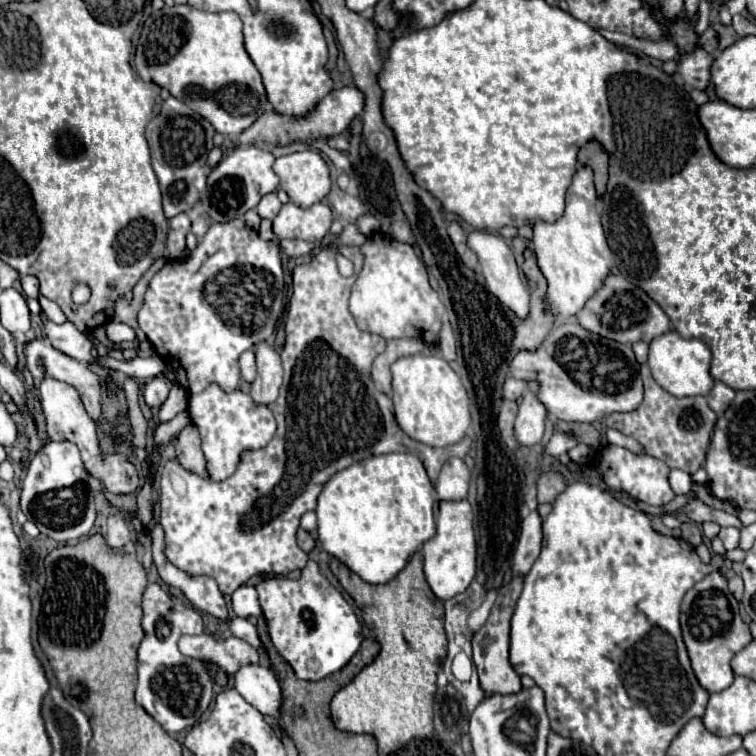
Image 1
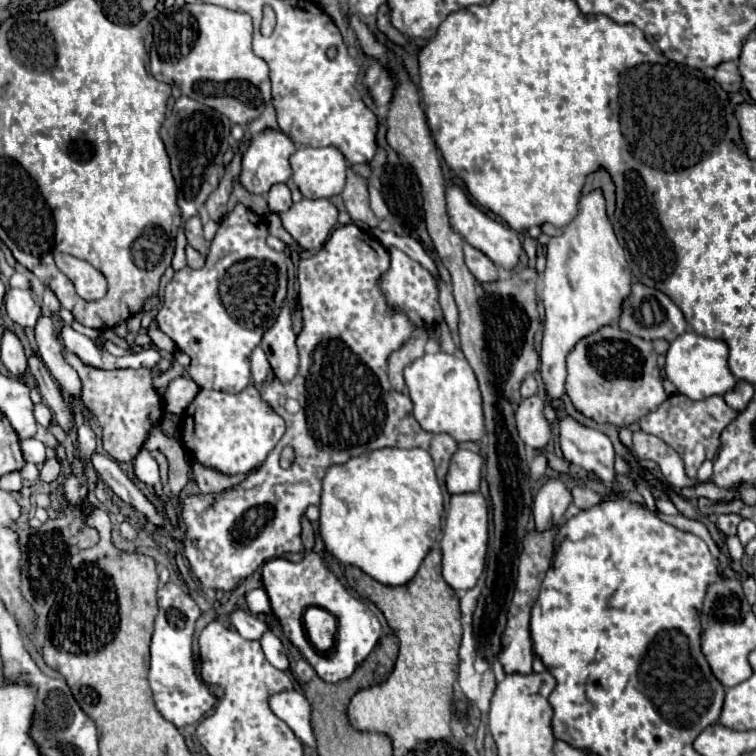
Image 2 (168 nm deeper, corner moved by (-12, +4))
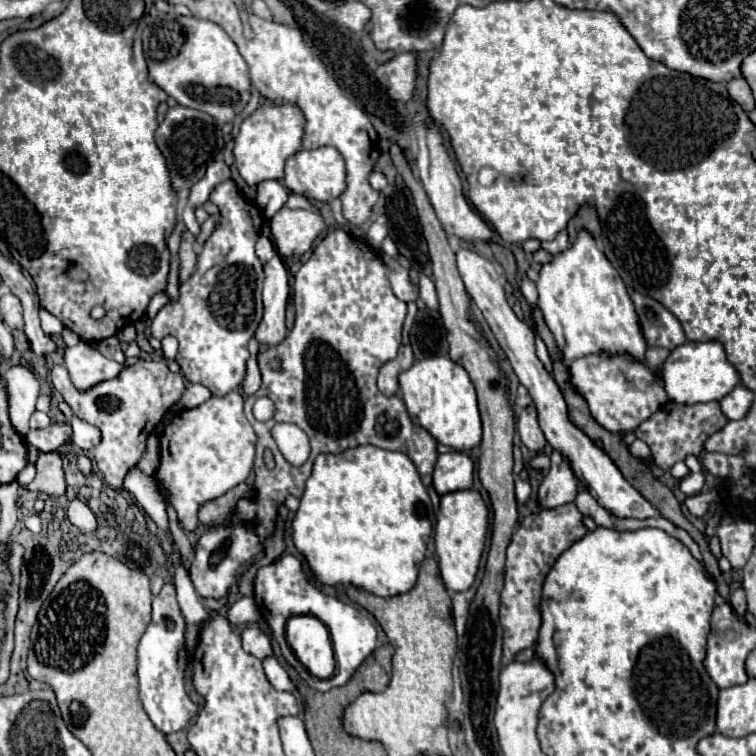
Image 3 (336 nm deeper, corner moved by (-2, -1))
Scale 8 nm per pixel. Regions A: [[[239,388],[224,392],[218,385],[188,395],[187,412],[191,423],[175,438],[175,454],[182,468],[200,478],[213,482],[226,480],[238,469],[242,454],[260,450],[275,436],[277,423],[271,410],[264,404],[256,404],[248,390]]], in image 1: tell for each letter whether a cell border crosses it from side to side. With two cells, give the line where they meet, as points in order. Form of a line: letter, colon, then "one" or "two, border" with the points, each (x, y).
A: two, border (190, 423), (197, 429), (201, 452), (205, 459), (205, 468), (210, 478)

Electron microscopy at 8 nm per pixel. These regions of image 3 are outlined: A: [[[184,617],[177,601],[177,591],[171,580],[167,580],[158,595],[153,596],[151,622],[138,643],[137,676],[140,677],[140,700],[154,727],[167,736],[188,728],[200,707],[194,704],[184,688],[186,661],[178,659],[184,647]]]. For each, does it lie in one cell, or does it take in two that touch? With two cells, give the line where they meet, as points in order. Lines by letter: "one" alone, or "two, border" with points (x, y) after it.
A: one

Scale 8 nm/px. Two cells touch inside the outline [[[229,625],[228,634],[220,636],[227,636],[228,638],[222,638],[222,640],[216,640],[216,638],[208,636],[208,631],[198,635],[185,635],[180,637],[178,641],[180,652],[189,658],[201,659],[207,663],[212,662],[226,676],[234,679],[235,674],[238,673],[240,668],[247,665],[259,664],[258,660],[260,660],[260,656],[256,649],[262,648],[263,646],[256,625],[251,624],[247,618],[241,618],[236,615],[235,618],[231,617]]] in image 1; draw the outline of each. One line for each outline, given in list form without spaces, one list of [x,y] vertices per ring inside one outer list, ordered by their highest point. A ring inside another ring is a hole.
[[[236,615],[235,618],[231,617],[229,625],[228,634],[244,640],[248,645],[253,646],[254,649],[263,647],[256,625],[251,624],[247,618],[241,618]]]
[[[207,631],[198,635],[185,635],[180,637],[178,641],[180,652],[189,658],[201,659],[203,662],[207,663],[212,662],[231,679],[234,679],[235,674],[238,673],[240,668],[247,665],[259,664],[258,660],[260,660],[260,656],[258,652],[253,646],[244,642],[244,640],[240,640],[240,638],[236,638],[236,636],[231,634],[220,636],[228,637],[222,638],[222,640],[216,640],[216,638],[212,638],[212,636],[208,635],[209,632]]]

